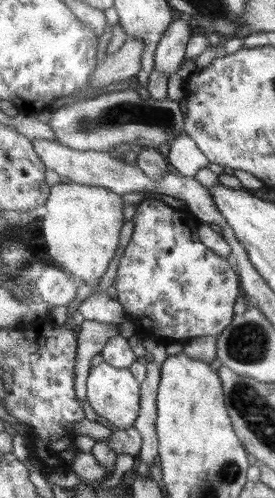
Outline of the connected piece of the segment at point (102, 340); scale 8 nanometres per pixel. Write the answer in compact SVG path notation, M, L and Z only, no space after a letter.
M86 320L77 328L77 356L74 389L78 403L84 407L87 400L87 378L90 361L100 354L111 337L120 334L120 325L110 325Z

